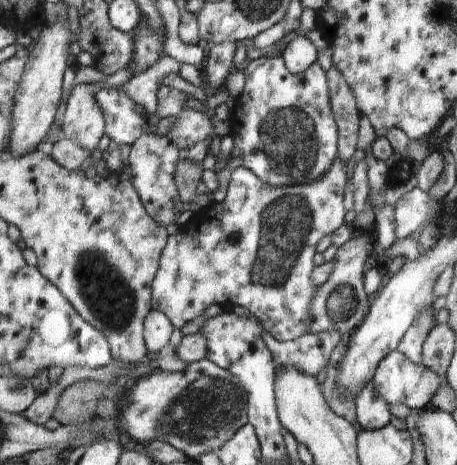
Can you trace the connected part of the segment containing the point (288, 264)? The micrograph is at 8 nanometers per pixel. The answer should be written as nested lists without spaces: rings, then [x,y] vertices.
[[[335,158],[330,170],[310,184],[300,186],[268,186],[255,172],[246,167],[231,172],[224,200],[218,204],[205,204],[179,232],[167,239],[159,272],[151,287],[154,307],[171,320],[175,330],[180,330],[192,318],[204,314],[212,304],[224,304],[248,310],[272,338],[279,341],[298,339],[310,326],[312,298],[316,284],[312,282],[316,245],[326,234],[332,234],[344,224],[344,186],[346,164]]]

